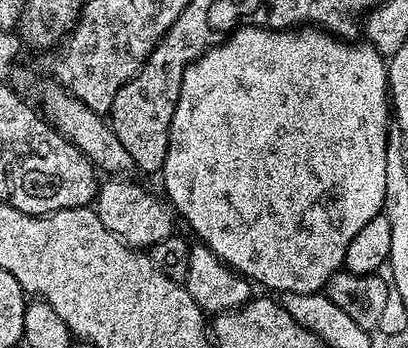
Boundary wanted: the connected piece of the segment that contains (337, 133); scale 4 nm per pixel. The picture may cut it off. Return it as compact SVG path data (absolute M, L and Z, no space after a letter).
M304 24L299 28L285 28L283 30L269 30L262 26L241 26L239 30L231 31L225 38L228 39L225 42L218 43L217 46L216 43L209 45L208 49L186 68L184 79L180 85L178 104L174 108L174 116L170 124L170 140L168 141L168 151L166 152L166 160L162 171L165 190L163 193L166 195L167 201L174 207L175 213L179 217L181 214L188 221L189 228L200 237L197 239L207 246L212 253L217 254L225 266L231 266L233 270L237 270L253 283L259 284L261 282L266 289L274 290L274 292L314 293L323 291L327 287L329 280L343 267L346 248L350 248L350 240L354 240L354 236L358 236L358 232L362 232L362 228L366 228L366 224L370 224L370 220L374 220L374 216L378 216L384 209L384 197L386 196L386 148L388 147L388 131L390 129L390 95L388 93L388 67L385 55L379 54L376 49L364 40L361 40L361 42L339 42L336 39L339 37L335 33L329 32L324 28L317 28L312 24Z

